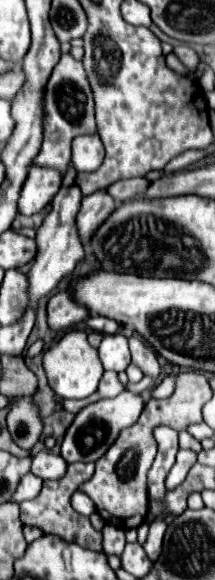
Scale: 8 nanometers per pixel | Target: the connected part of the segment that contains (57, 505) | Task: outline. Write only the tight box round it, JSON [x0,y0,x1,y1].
[20,462,102,552]

